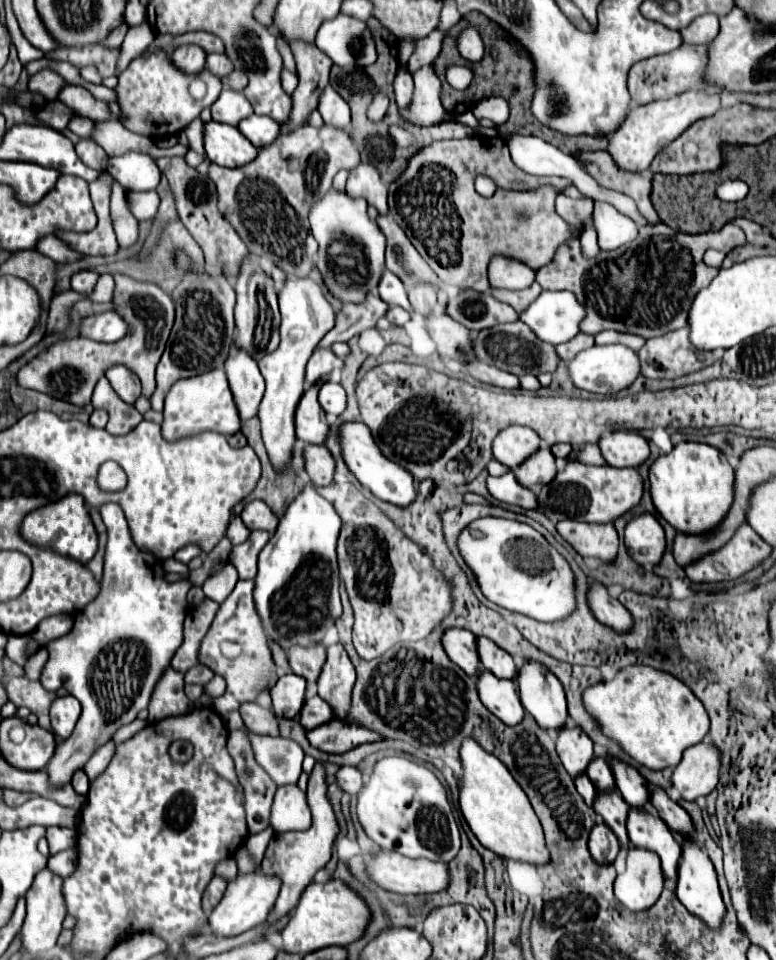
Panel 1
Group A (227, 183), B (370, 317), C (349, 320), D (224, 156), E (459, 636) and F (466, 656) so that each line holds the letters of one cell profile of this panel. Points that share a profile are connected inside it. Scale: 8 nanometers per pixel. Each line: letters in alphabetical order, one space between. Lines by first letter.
A
B C
D
E F

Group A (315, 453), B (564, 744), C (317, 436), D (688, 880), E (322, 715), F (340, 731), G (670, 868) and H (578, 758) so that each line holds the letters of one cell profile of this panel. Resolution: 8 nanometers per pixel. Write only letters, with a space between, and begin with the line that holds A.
A
B H
C
D
E
F
G

